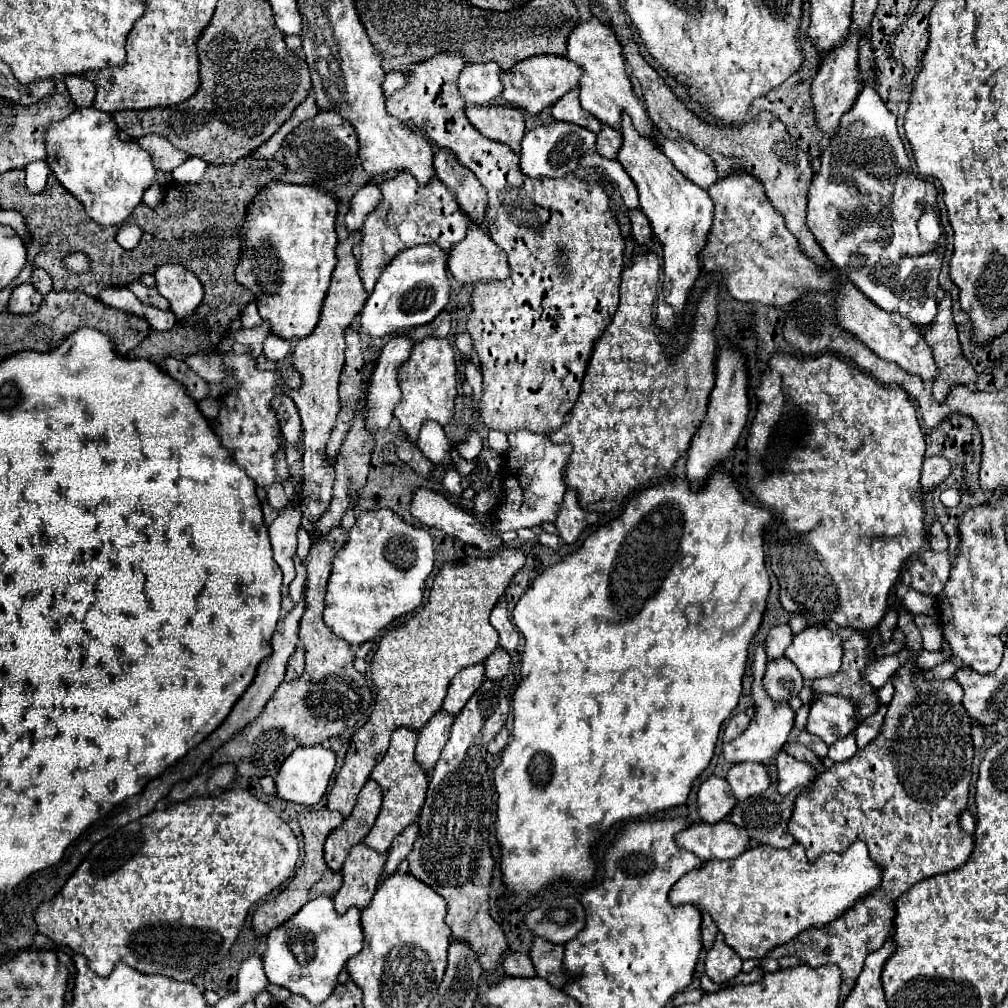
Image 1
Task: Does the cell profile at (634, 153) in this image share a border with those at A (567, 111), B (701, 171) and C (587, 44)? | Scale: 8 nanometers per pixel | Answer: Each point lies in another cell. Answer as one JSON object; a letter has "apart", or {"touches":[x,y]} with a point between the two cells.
{"A":"apart","B":{"touches":[679,171]},"C":{"touches":[636,130]}}

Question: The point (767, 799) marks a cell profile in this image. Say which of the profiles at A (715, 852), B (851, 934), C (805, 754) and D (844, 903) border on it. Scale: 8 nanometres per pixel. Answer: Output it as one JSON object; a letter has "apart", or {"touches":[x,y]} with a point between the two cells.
{"A":{"touches":[740,826]},"B":{"touches":[790,817]},"C":"apart","D":{"touches":[775,847]}}

